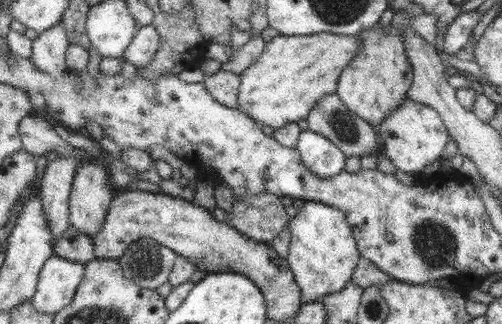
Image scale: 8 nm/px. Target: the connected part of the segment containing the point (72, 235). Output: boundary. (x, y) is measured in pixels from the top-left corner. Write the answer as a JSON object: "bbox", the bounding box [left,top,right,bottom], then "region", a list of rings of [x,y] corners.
{"bbox":[53,225,95,264],"region":[[[71,225],[57,239],[53,252],[56,256],[87,264],[95,259],[94,240]]]}

